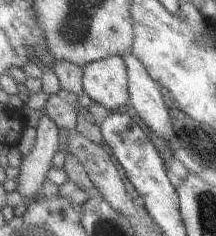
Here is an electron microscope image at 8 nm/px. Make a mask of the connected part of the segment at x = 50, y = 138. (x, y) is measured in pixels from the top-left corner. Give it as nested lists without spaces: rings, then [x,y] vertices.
[[[44,107],[42,109],[42,121],[38,125],[37,141],[33,150],[24,157],[20,167],[20,177],[17,179],[18,192],[26,199],[34,199],[34,195],[42,189],[49,171],[54,167],[54,158],[62,147],[60,143],[60,127],[58,123],[48,115]]]

